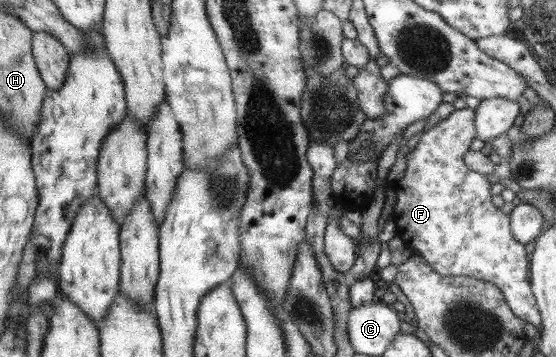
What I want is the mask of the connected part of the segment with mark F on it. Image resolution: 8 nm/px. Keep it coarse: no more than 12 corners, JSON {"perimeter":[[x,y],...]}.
{"perimeter":[[468,107],[405,155],[394,227],[437,275],[539,331],[525,248],[463,154]]}

